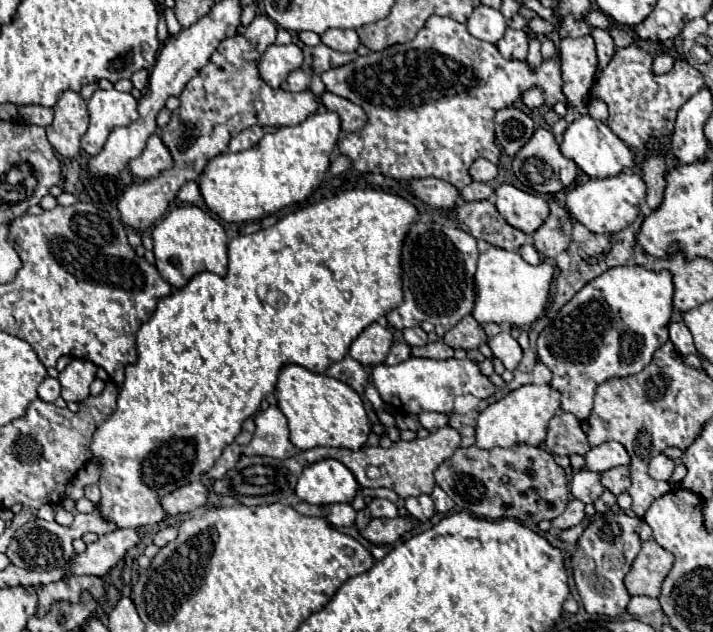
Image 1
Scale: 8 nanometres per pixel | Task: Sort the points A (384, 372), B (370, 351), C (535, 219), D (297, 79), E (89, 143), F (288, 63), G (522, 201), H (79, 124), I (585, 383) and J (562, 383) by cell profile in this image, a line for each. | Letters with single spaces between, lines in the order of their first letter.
A
B
C G
D
E
F
H
I J

